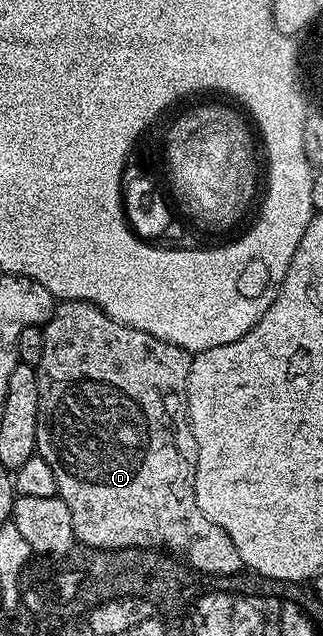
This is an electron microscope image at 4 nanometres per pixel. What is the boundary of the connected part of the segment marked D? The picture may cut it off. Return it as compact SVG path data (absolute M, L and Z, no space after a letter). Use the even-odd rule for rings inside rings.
M84 299L63 300L52 318L43 324L42 330L46 349L42 349L42 361L35 367L40 394L36 449L46 461L46 465L54 469L56 493L62 501L66 501L66 509L70 509L70 521L74 521L76 541L84 547L143 547L157 553L167 553L177 560L180 558L180 561L187 564L191 570L208 577L229 577L228 575L232 574L235 576L235 571L241 570L242 564L238 549L234 549L234 541L230 541L228 534L214 521L210 521L210 517L206 517L202 509L198 509L196 500L196 442L188 420L188 378L192 355L178 345L170 345L150 333L142 333L142 329L134 329L114 321L102 308L95 307L93 303L88 303Z

